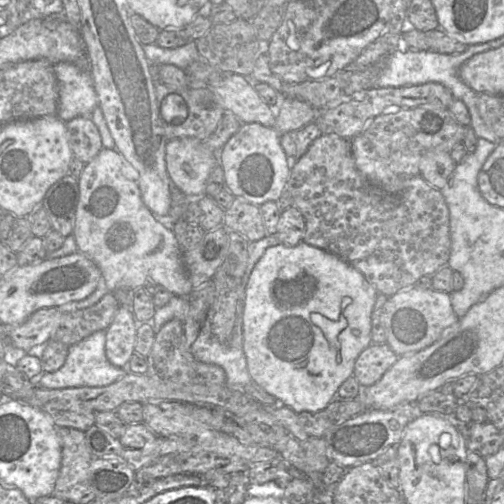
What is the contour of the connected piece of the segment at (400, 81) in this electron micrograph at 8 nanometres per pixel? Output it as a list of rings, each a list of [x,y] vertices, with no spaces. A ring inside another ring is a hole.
[[[488,48],[486,49],[480,49],[479,51],[477,51],[476,53],[474,53],[473,55],[459,55],[459,56],[454,56],[454,55],[448,55],[448,54],[441,54],[441,53],[438,53],[438,52],[435,52],[435,51],[432,51],[432,50],[428,50],[428,51],[416,51],[416,50],[409,50],[407,52],[400,52],[400,51],[394,51],[390,54],[388,54],[386,57],[385,57],[385,68],[383,69],[382,73],[380,74],[379,78],[377,79],[376,83],[375,83],[375,87],[406,87],[406,86],[414,86],[414,85],[421,85],[421,84],[425,84],[425,83],[428,83],[428,82],[435,82],[435,83],[440,83],[442,84],[443,86],[447,87],[451,93],[453,94],[453,97],[455,99],[459,99],[461,100],[465,105],[466,107],[468,108],[469,110],[469,113],[470,113],[470,116],[471,116],[471,124],[470,126],[473,128],[477,138],[485,138],[486,140],[490,141],[490,142],[493,142],[493,143],[498,143],[501,139],[492,131],[490,130],[487,125],[484,123],[483,119],[481,118],[480,116],[480,113],[478,111],[478,108],[477,108],[477,100],[478,100],[478,96],[479,94],[477,92],[475,92],[472,88],[470,88],[459,76],[459,69],[461,67],[461,65],[466,62],[468,59],[470,59],[472,56],[476,55],[476,54],[479,54],[479,53],[482,53],[482,52],[485,52],[485,51],[488,51]]]

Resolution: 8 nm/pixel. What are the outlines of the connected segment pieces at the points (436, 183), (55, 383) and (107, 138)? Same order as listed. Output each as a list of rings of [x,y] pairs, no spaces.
[[[429,151],[425,153],[419,163],[419,174],[433,187],[442,190],[457,163],[449,152]]]
[[[99,330],[68,347],[68,354],[63,366],[55,372],[42,372],[37,378],[37,386],[44,389],[64,389],[75,387],[103,387],[122,378],[128,371],[112,365],[105,354],[106,331]]]
[[[59,62],[53,69],[59,89],[56,116],[64,122],[80,115],[90,116],[100,132],[102,145],[117,150],[103,111],[98,105],[98,96],[89,69],[72,62]]]

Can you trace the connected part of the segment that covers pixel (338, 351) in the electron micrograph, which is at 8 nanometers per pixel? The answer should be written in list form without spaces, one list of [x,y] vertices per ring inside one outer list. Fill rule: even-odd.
[[[305,242],[295,246],[280,243],[268,247],[254,266],[249,277],[243,310],[243,349],[246,356],[248,372],[253,382],[274,396],[280,405],[287,406],[295,412],[316,412],[328,406],[337,396],[340,385],[353,375],[358,355],[369,345],[371,340],[371,314],[378,291],[367,281],[355,267],[335,254]]]

